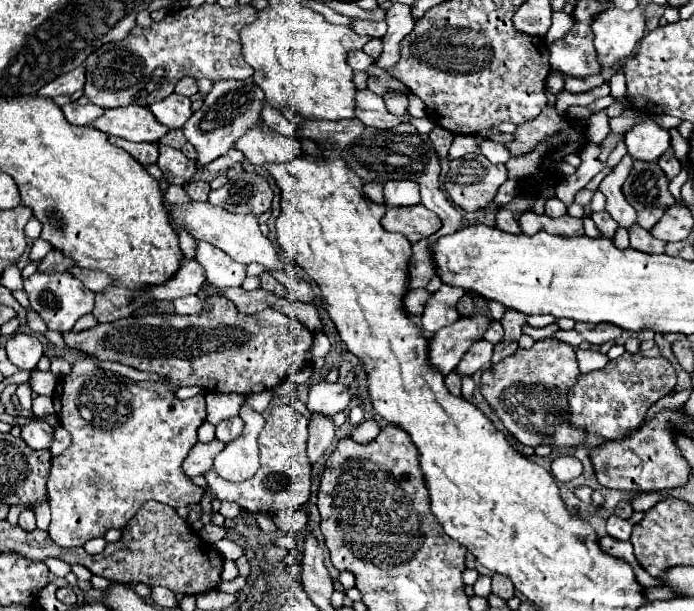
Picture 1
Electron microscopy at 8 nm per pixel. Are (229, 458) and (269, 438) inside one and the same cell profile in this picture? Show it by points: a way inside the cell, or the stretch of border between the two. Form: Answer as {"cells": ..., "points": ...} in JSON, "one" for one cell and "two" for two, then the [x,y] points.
{"cells":"two","points":[[213,470],[216,470],[220,477],[233,482],[245,481],[256,474],[256,471],[260,468],[259,436],[266,422],[265,414]]}

